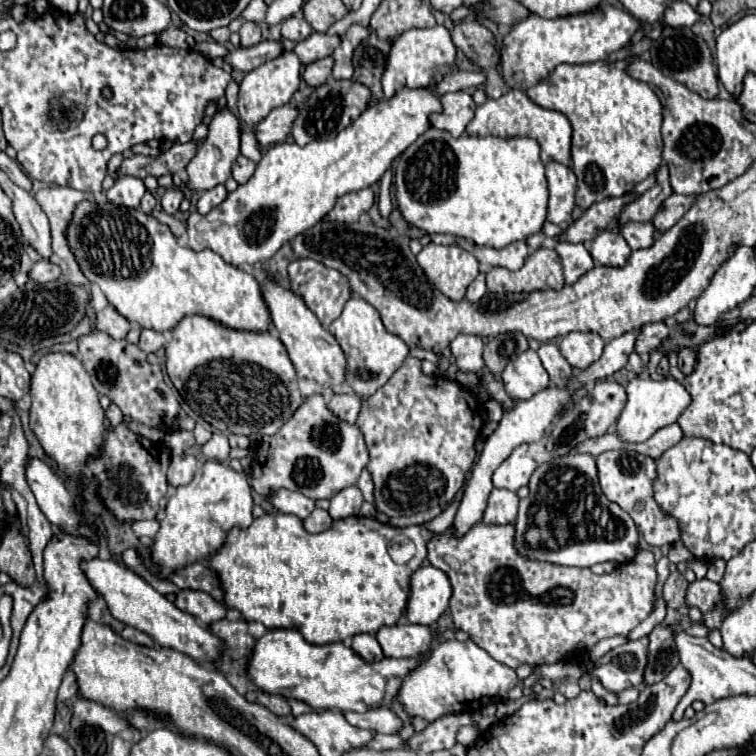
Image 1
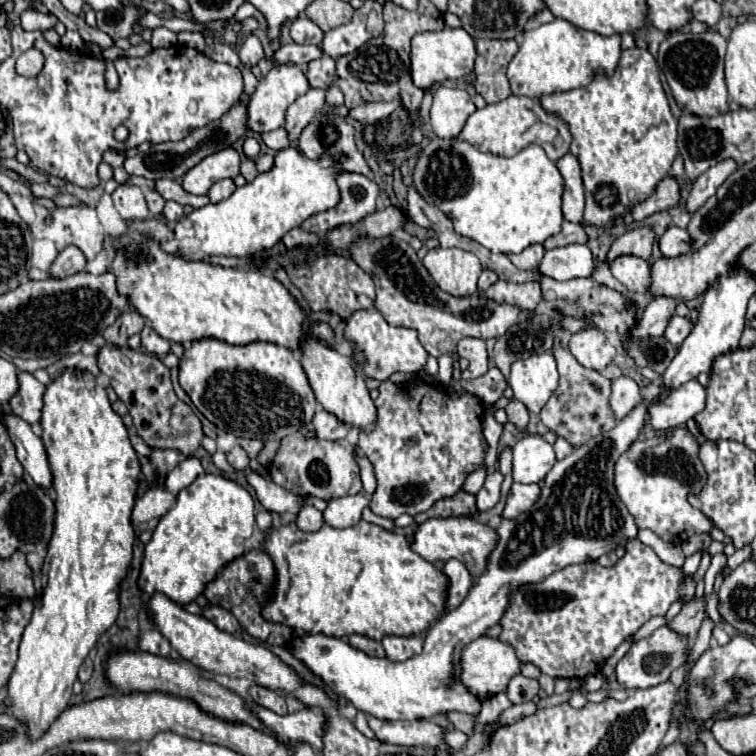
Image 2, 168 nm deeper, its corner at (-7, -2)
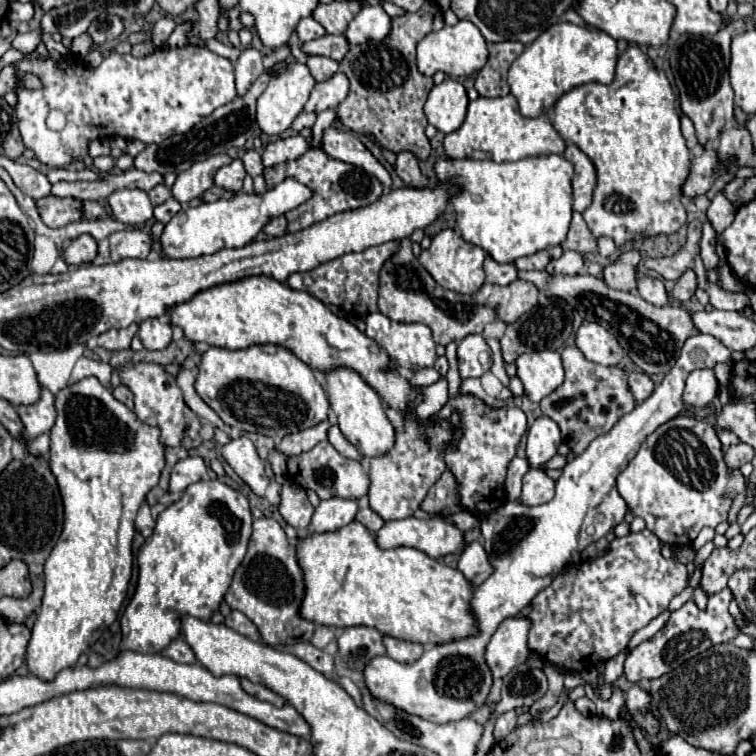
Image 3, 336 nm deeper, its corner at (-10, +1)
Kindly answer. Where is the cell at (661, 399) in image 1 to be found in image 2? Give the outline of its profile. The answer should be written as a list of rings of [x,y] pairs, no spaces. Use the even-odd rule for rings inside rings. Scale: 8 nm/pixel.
[[[696,379],[684,383],[680,389],[670,389],[666,399],[660,399],[658,381],[642,387],[640,393],[642,399],[648,401],[648,425],[656,433],[684,425],[704,409],[706,401],[706,391]]]

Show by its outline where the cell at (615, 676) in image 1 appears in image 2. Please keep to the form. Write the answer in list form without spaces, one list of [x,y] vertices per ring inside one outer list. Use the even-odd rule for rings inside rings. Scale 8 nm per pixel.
[[[660,627],[650,637],[636,641],[630,647],[630,651],[620,659],[620,663],[616,665],[616,681],[626,691],[654,687],[654,685],[664,683],[664,681],[670,679],[670,673],[684,663],[686,653],[688,653],[688,641],[686,641],[686,637],[674,633],[668,627]]]

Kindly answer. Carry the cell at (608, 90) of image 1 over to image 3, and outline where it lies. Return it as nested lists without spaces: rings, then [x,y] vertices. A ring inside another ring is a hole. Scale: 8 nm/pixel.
[[[629,46],[619,56],[619,66],[615,72],[615,82],[611,84],[581,84],[571,92],[563,94],[553,106],[553,128],[565,142],[579,146],[597,168],[597,188],[593,194],[593,204],[583,212],[591,234],[595,238],[609,236],[615,246],[621,248],[627,242],[643,240],[657,234],[677,232],[685,220],[687,210],[681,202],[681,186],[687,180],[691,158],[685,146],[685,138],[679,128],[679,114],[675,110],[675,94],[663,72],[657,72],[651,60],[637,48]]]

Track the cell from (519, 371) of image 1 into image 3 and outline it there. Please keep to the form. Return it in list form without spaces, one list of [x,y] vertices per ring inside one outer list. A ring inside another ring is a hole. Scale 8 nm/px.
[[[539,350],[521,354],[517,358],[517,376],[523,382],[525,396],[531,402],[541,402],[541,398],[549,396],[557,386],[563,384],[563,362],[561,354],[555,350]]]

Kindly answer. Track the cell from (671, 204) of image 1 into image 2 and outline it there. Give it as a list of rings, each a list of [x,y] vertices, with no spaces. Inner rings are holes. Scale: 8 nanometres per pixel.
[[[722,161],[720,165],[714,165],[706,173],[702,173],[694,181],[692,191],[690,191],[688,199],[684,201],[684,209],[688,213],[694,213],[696,209],[700,209],[706,203],[706,199],[710,199],[716,193],[716,189],[726,181],[726,177],[736,171],[736,167],[738,165],[734,161]]]

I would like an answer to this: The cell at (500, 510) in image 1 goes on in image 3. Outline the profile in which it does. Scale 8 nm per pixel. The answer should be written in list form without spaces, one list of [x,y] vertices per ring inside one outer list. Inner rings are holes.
[[[529,470],[523,476],[523,494],[521,502],[527,506],[545,504],[555,496],[555,480],[547,476],[545,470]]]

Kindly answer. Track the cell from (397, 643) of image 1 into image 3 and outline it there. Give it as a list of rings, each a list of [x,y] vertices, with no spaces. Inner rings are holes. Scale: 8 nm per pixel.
[[[385,636],[383,646],[387,650],[387,656],[391,656],[397,662],[415,662],[423,654],[421,644],[405,642],[405,640],[399,640],[399,638],[393,638],[393,636]]]

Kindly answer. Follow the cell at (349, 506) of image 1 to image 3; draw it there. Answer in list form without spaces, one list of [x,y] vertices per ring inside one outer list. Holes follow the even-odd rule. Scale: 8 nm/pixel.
[[[345,498],[321,500],[313,512],[313,518],[305,534],[335,532],[347,526],[355,518],[355,514],[357,514],[357,500],[345,500]]]

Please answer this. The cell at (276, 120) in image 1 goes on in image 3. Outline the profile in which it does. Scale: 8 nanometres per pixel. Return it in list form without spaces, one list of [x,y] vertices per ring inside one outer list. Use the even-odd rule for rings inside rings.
[[[337,72],[329,80],[315,84],[309,102],[305,104],[305,112],[319,114],[327,108],[335,108],[339,102],[343,102],[347,92],[349,92],[349,80],[343,72]]]

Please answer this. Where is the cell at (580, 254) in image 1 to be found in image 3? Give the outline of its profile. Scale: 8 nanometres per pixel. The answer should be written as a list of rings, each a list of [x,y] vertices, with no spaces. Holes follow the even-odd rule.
[[[565,250],[563,256],[559,260],[551,260],[549,266],[547,266],[547,272],[551,274],[581,274],[585,268],[585,262],[583,262],[583,256],[579,252],[573,252],[573,250]]]

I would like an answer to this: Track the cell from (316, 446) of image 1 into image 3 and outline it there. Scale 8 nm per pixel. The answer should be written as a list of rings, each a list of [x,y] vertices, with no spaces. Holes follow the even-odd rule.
[[[327,440],[319,442],[319,446],[315,446],[309,452],[303,452],[299,456],[289,458],[287,460],[287,468],[289,468],[289,476],[293,476],[299,486],[315,490],[321,500],[333,498],[333,496],[359,500],[369,490],[369,476],[367,476],[363,464],[357,462],[357,460],[343,458]]]

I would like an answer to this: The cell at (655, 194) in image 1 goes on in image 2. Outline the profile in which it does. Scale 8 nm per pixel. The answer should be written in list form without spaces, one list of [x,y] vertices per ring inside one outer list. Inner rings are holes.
[[[640,225],[636,229],[626,231],[612,243],[612,249],[608,251],[608,259],[614,259],[624,253],[648,259],[652,253],[652,243],[654,243],[654,229]]]

